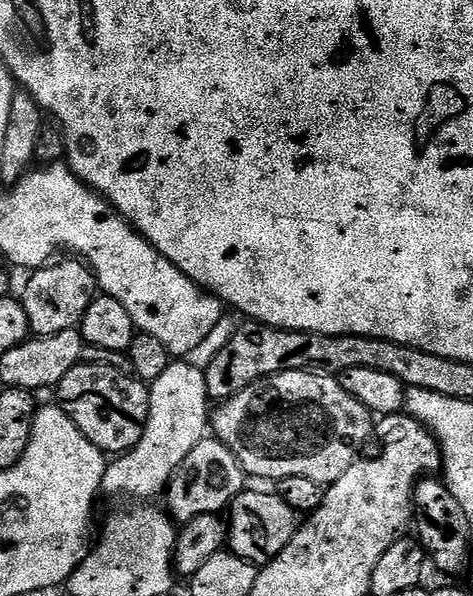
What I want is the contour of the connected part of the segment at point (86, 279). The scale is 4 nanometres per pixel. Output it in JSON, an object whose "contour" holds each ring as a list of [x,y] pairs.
{"contour":[[[49,263],[35,269],[24,284],[24,316],[33,337],[62,334],[62,330],[79,329],[80,320],[98,295],[96,277],[83,263]]]}

